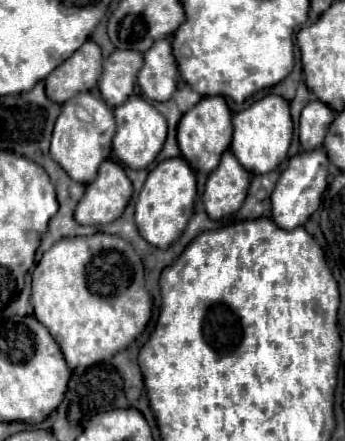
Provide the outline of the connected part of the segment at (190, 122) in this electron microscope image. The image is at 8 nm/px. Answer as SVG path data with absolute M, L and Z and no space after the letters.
M221 95L203 97L193 109L189 109L181 117L179 129L177 129L177 141L179 141L181 155L195 171L205 171L205 173L211 173L217 167L223 151L227 151L231 145L231 137L233 137L231 111Z

